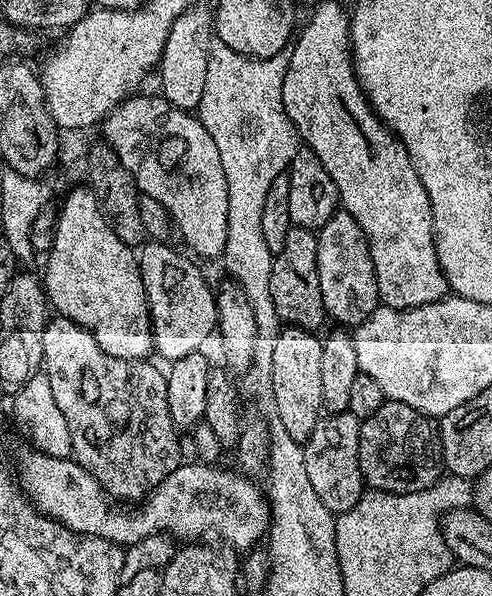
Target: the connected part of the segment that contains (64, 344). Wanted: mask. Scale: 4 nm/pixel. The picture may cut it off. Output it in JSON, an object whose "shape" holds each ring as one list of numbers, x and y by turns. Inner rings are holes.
{"shape":[[56,315,48,319,42,371,47,373,57,407,61,414,65,414,65,422,69,422,71,456,75,463,97,478,104,492,115,502,142,501,162,480,169,478,184,459,179,449,181,432,175,427,173,414,169,414,164,369,147,363,151,362,146,359,122,360,113,358,113,354,105,354,105,350,97,346,94,334,69,318]]}

